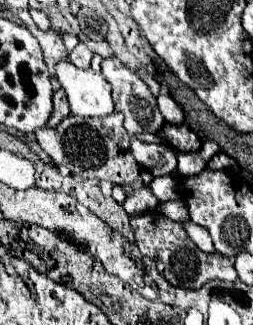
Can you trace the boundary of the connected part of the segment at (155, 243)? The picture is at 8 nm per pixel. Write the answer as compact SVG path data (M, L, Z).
M157 210L143 212L139 216L131 216L131 228L135 232L135 242L137 242L139 250L145 256L149 256L151 260L155 260L157 270L173 286L179 286L179 288L201 288L205 282L215 280L215 278L217 280L229 280L229 282L237 280L237 272L235 272L233 262L229 258L225 258L221 254L205 254L205 252L201 252L191 242L191 238L187 236L183 224L165 218Z

